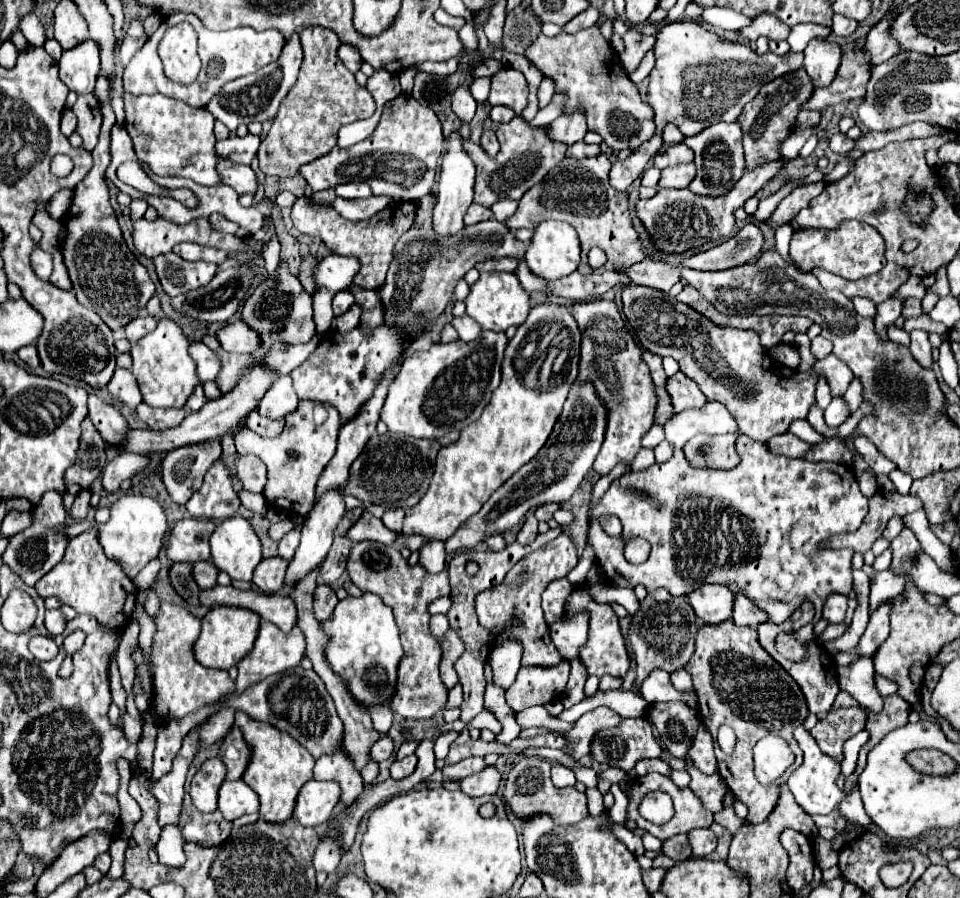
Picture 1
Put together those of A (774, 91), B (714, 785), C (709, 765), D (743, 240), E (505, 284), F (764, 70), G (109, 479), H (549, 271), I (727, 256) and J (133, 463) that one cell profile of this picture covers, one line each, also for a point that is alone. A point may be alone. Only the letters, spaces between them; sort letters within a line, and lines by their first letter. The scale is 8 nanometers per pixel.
A
B
C
D I
E
F
G J
H

